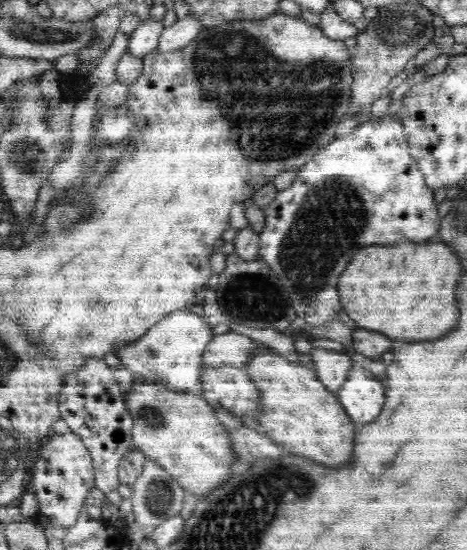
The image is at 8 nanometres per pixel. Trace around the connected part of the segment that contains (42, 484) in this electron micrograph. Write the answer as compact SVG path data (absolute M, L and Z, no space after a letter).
M73 432L55 434L39 451L41 455L37 455L33 481L30 481L37 501L41 503L38 518L49 524L69 528L78 520L82 509L86 508L86 497L89 496L90 489L96 487L92 457L83 440Z

